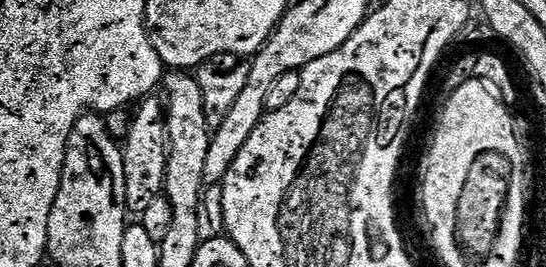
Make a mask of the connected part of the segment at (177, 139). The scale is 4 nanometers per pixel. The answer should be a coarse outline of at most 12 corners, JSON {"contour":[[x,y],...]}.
{"contour":[[189,73],[163,79],[171,144],[164,194],[193,217],[211,131]]}

